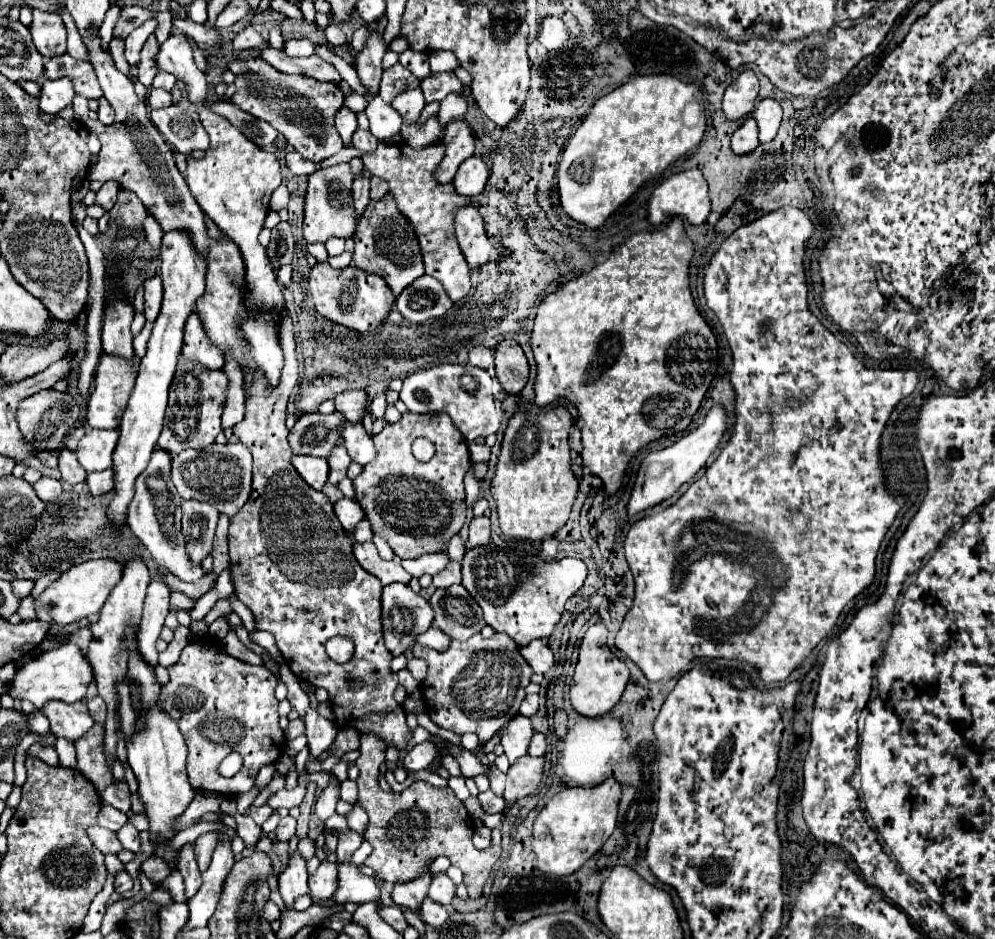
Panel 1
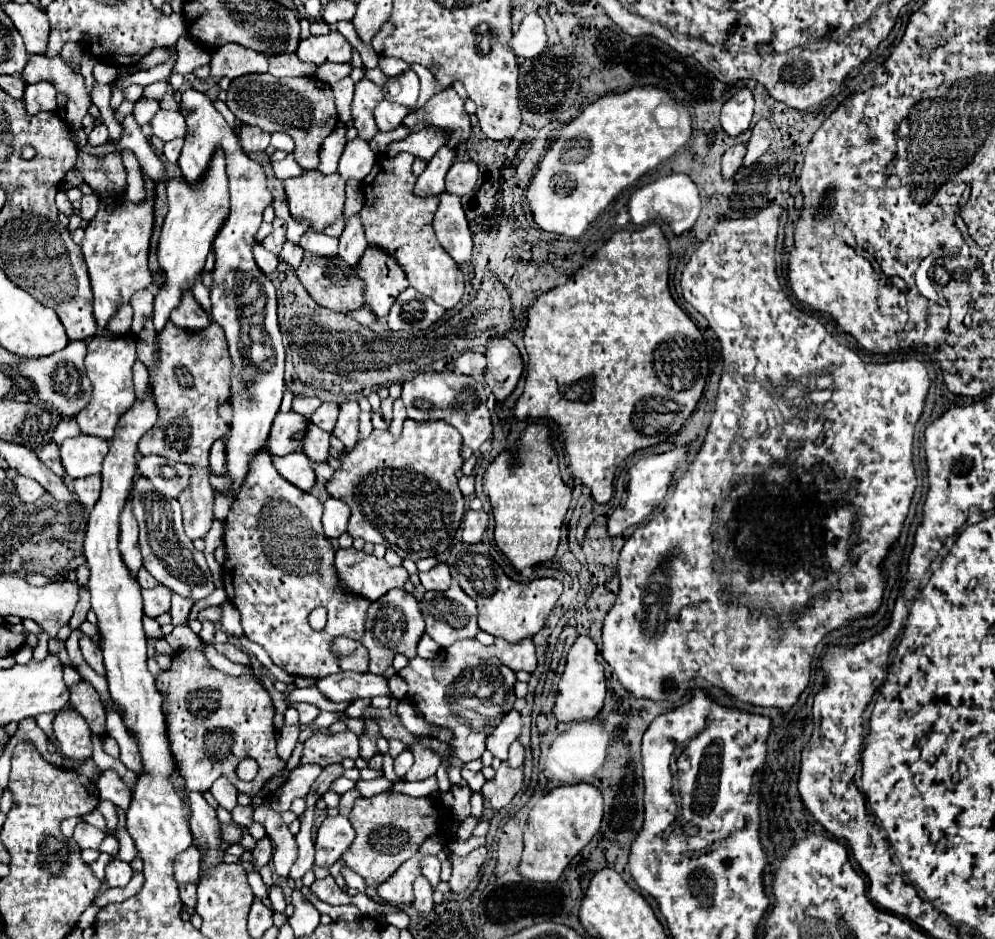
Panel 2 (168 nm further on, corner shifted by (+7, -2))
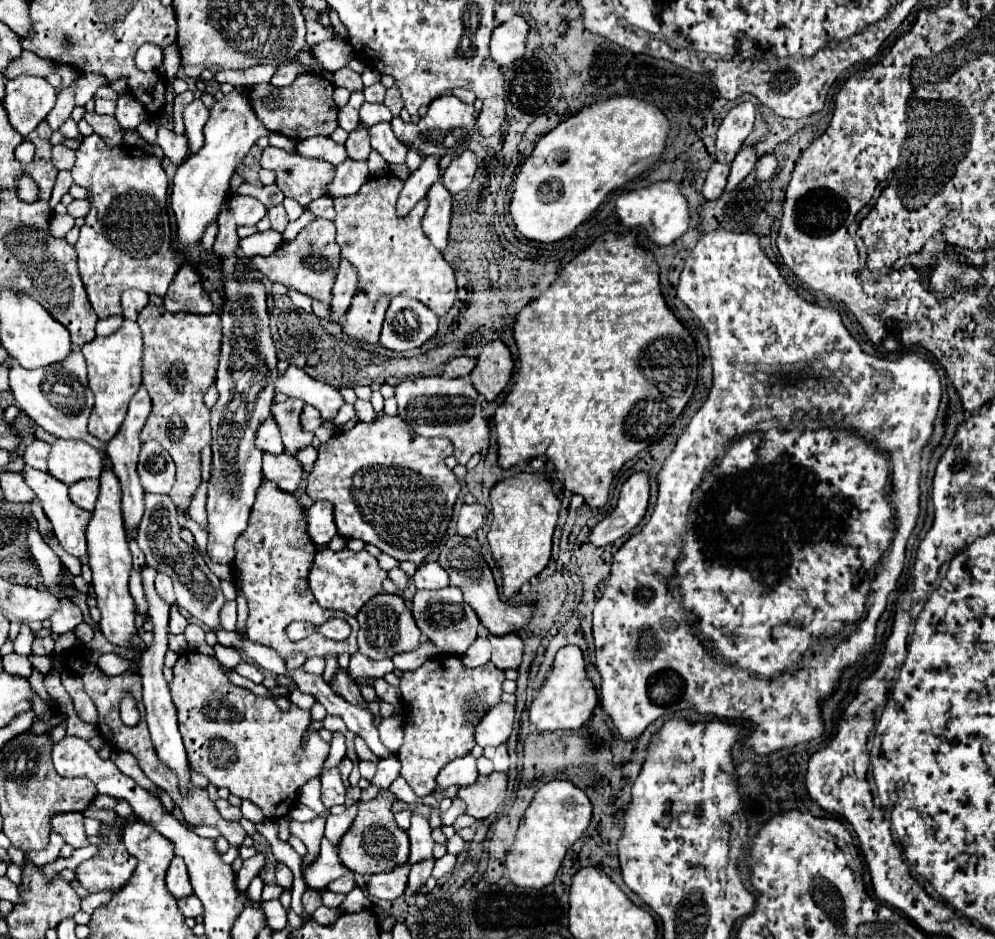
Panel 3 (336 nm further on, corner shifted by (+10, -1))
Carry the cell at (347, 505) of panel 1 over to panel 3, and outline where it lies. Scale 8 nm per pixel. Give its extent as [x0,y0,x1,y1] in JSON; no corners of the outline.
[305,502,337,546]

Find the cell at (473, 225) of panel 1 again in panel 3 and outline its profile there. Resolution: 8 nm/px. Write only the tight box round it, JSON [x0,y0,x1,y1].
[421,182,451,252]

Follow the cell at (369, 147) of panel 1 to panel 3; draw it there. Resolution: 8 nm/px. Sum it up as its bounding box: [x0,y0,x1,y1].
[327,158,369,198]

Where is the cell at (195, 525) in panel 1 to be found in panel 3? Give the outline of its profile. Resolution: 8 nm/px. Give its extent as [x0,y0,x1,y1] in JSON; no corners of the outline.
[137,304,221,508]

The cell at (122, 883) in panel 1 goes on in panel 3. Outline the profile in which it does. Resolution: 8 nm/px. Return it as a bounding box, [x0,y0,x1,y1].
[75,816,137,892]

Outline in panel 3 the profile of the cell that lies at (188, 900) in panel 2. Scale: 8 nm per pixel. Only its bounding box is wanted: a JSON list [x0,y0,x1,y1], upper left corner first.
[177,894,203,918]

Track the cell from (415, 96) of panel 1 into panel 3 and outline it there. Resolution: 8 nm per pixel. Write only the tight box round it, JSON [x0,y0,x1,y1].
[359,102,393,126]

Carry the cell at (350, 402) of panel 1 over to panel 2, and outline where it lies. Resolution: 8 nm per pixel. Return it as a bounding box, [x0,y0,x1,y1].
[312,403,340,433]

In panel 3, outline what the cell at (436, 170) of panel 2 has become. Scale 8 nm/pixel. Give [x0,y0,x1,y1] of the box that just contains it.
[397,158,439,218]

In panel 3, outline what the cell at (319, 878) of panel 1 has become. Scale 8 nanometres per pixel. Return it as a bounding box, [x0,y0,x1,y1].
[323,890,345,908]

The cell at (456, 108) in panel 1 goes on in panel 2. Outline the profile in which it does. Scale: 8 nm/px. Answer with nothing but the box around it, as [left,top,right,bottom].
[386,127,450,161]

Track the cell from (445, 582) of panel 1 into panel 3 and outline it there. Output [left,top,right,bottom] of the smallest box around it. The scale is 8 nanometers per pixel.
[413,562,449,590]

